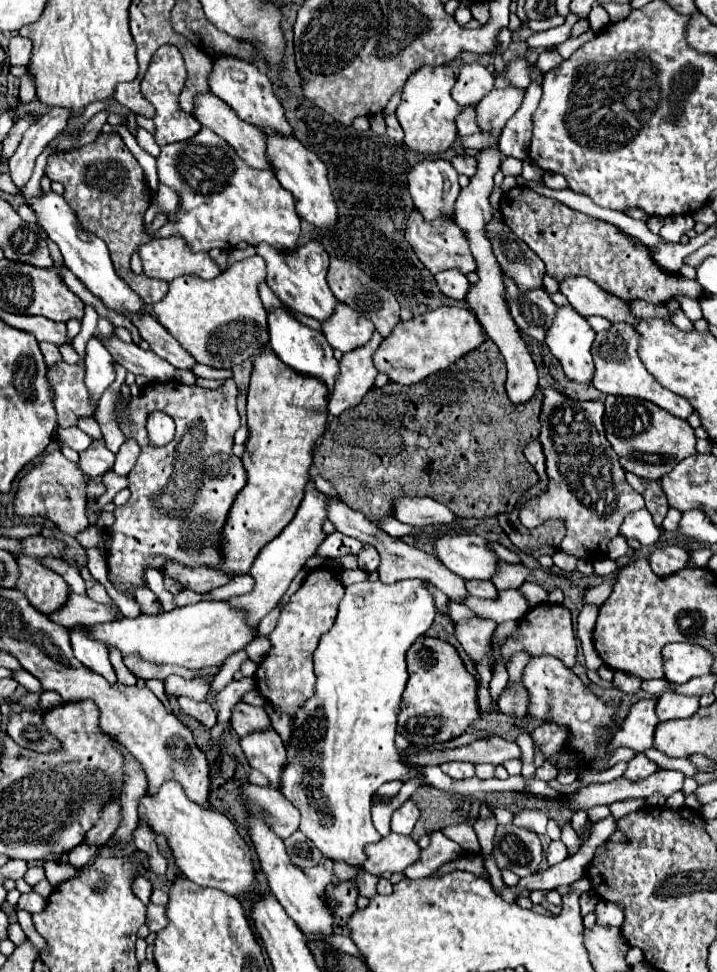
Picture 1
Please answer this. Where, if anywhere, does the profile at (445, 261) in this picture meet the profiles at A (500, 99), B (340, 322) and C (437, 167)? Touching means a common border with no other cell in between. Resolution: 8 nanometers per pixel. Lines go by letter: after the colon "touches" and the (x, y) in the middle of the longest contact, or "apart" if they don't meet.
A: apart
B: apart
C: touches (433, 219)

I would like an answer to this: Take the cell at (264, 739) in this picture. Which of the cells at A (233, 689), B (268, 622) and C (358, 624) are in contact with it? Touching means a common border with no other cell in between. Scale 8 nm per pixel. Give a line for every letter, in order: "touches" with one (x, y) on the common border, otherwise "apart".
A: apart
B: apart
C: touches (284, 766)

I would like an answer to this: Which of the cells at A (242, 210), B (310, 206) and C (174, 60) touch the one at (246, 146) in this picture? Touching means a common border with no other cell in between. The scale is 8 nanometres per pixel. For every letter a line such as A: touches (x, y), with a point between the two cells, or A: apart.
A: touches (235, 151)
B: touches (265, 152)
C: touches (198, 120)

